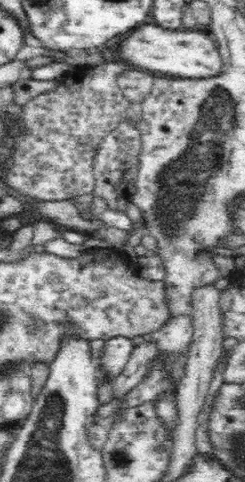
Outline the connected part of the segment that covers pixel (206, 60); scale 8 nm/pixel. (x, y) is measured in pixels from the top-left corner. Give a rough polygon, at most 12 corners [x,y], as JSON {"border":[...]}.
{"border":[[144,25],[118,44],[135,69],[188,79],[225,71],[205,31]]}

